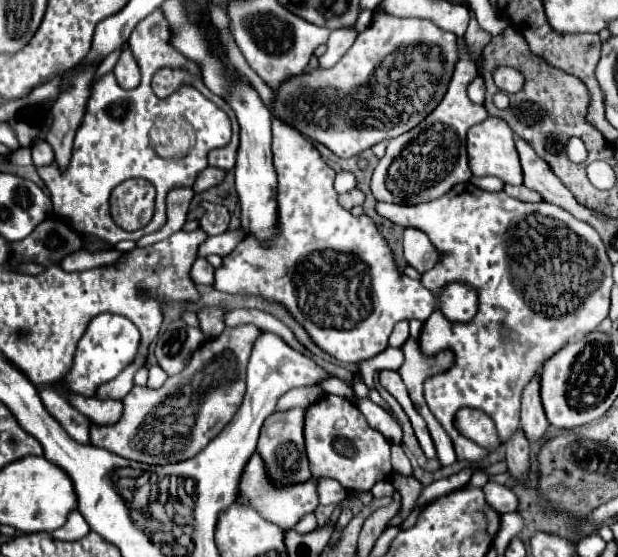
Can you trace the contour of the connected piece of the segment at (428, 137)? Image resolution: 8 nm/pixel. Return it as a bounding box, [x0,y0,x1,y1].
[371,38,489,206]

